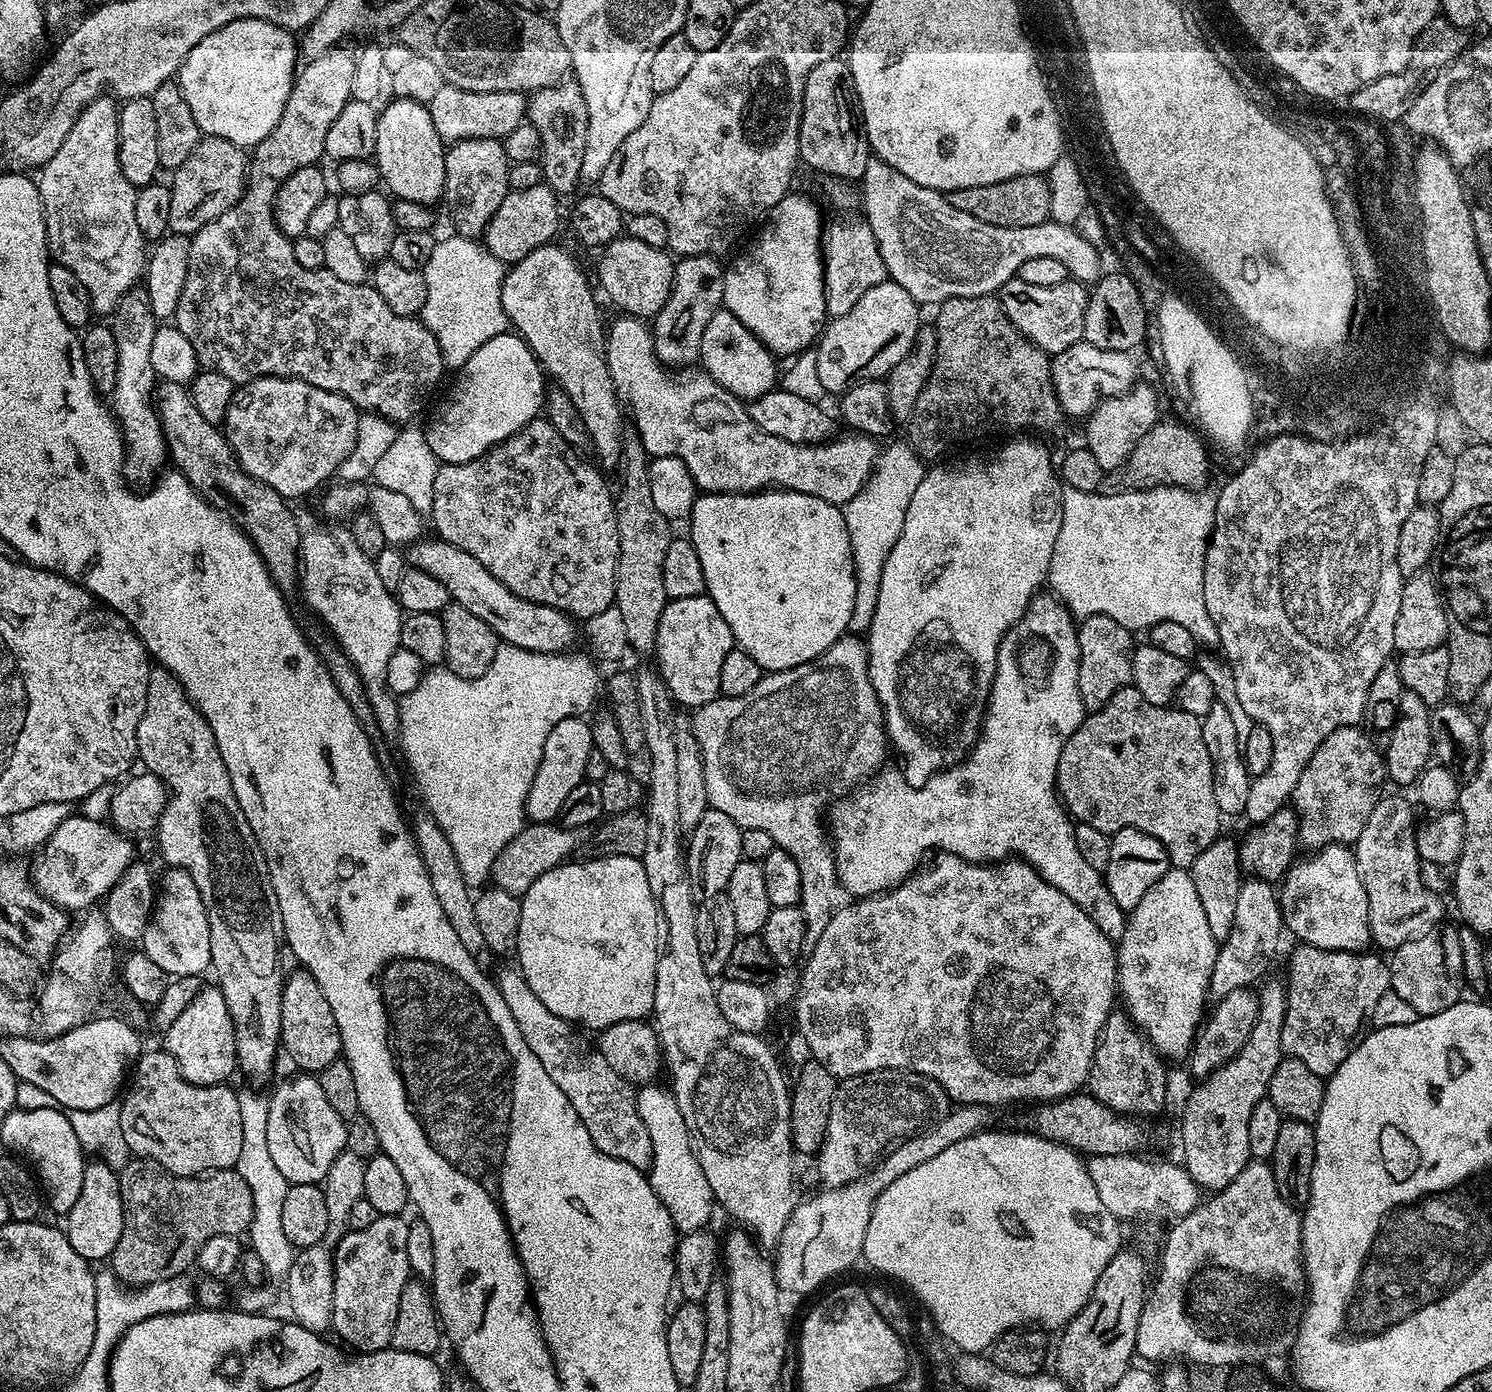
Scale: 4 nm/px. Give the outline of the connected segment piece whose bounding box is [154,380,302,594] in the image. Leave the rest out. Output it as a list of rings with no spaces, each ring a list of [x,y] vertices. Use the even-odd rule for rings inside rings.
[[[169,380],[163,381],[157,387],[154,393],[154,403],[160,414],[160,425],[162,426],[162,430],[164,431],[164,437],[166,438],[166,442],[168,443],[168,455],[170,457],[171,463],[179,470],[181,474],[187,478],[188,481],[194,486],[194,490],[198,493],[207,504],[213,504],[214,507],[219,508],[221,512],[224,513],[228,519],[233,520],[245,534],[252,540],[253,546],[258,550],[258,554],[263,558],[264,564],[268,568],[268,572],[272,576],[272,581],[279,586],[281,592],[288,594],[291,593],[290,590],[292,587],[294,589],[298,584],[298,573],[301,571],[301,561],[300,561],[300,546],[301,546],[301,537],[302,537],[302,529],[300,530],[299,526],[296,525],[296,516],[291,512],[289,501],[285,500],[284,497],[278,495],[274,489],[270,486],[266,486],[262,482],[258,482],[254,477],[247,472],[243,466],[239,462],[236,461],[236,455],[234,454],[234,450],[228,444],[228,439],[225,438],[223,431],[217,425],[211,424],[210,422],[206,422],[206,418],[202,418],[202,414],[198,414],[198,406],[194,406],[192,404],[192,393],[189,391],[185,385],[175,384],[174,382],[170,382]]]

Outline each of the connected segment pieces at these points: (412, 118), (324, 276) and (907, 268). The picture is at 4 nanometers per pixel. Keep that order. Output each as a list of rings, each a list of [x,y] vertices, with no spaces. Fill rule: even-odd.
[[[396,98],[391,101],[393,104],[388,104],[379,113],[376,125],[378,126],[378,138],[376,139],[376,155],[374,157],[378,170],[380,171],[380,179],[382,181],[383,187],[387,189],[389,193],[396,200],[409,200],[410,202],[418,202],[419,204],[426,204],[429,206],[435,205],[435,200],[438,201],[443,197],[444,194],[444,153],[446,151],[445,141],[441,140],[438,130],[434,130],[434,122],[430,118],[427,107],[425,105],[419,104],[416,100],[409,100],[407,98]]]
[[[337,46],[329,48],[327,52],[313,55],[311,60],[312,62],[305,68],[303,65],[299,69],[286,106],[282,110],[282,118],[278,118],[278,126],[274,126],[274,130],[270,130],[270,134],[266,134],[266,138],[262,138],[262,142],[251,149],[248,175],[240,201],[234,206],[230,206],[230,210],[218,214],[218,218],[206,222],[206,226],[202,226],[191,237],[189,269],[186,270],[185,286],[182,288],[181,298],[178,299],[174,326],[178,330],[182,330],[182,334],[186,334],[186,338],[190,338],[190,346],[194,346],[197,361],[209,372],[226,374],[226,378],[230,378],[233,385],[248,384],[260,376],[290,376],[294,380],[310,382],[310,386],[318,386],[322,390],[342,394],[346,398],[350,398],[350,402],[365,413],[376,413],[384,416],[388,421],[408,422],[411,421],[408,419],[416,412],[416,399],[419,396],[430,395],[435,390],[436,383],[443,378],[444,372],[446,373],[444,358],[434,334],[420,318],[394,314],[394,310],[390,310],[390,306],[386,306],[386,302],[382,302],[382,294],[378,294],[378,290],[374,290],[371,283],[342,282],[342,278],[334,278],[334,274],[330,274],[325,267],[318,270],[306,270],[306,266],[302,266],[298,263],[298,258],[294,258],[292,240],[276,224],[276,195],[280,184],[286,182],[286,178],[290,178],[290,174],[294,174],[294,170],[313,167],[317,163],[316,159],[324,156],[326,133],[330,131],[330,125],[333,124],[334,118],[338,118],[338,114],[342,114],[348,101],[353,99],[352,87],[358,61],[356,56],[352,57],[344,46]]]
[[[875,158],[869,159],[862,187],[863,215],[874,230],[874,238],[888,271],[888,279],[902,286],[902,290],[906,290],[906,294],[910,294],[910,298],[914,298],[921,306],[939,306],[944,301],[959,296],[991,296],[999,293],[1001,286],[1019,273],[1022,262],[1030,262],[1030,258],[1058,258],[1058,262],[1066,266],[1069,277],[1085,286],[1095,285],[1102,275],[1099,250],[1086,237],[1079,236],[1077,229],[1071,224],[1049,222],[1021,228],[983,224],[978,218],[974,218],[974,214],[954,210],[945,193],[918,186],[918,182],[910,182],[910,178],[898,174],[898,170]]]

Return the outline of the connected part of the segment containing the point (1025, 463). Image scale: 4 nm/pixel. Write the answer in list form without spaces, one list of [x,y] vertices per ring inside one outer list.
[[[1028,438],[1009,439],[1012,441],[1009,444],[1002,445],[989,460],[976,460],[969,468],[963,468],[960,464],[944,464],[945,462],[940,462],[935,466],[929,467],[925,471],[918,490],[914,490],[914,498],[910,498],[910,506],[906,506],[906,522],[902,522],[902,534],[898,534],[898,542],[894,542],[894,550],[890,550],[890,558],[886,558],[886,566],[882,566],[882,582],[878,586],[878,606],[874,610],[874,618],[870,622],[866,633],[866,643],[868,645],[868,680],[872,683],[872,689],[876,692],[876,702],[882,709],[882,728],[886,733],[887,743],[889,740],[896,747],[897,754],[904,759],[904,765],[902,765],[904,780],[913,786],[927,784],[931,776],[935,776],[937,772],[944,771],[945,768],[952,767],[953,764],[961,763],[964,757],[972,751],[977,738],[980,737],[980,730],[984,723],[984,710],[988,707],[988,696],[992,693],[992,683],[994,682],[994,674],[996,673],[996,659],[998,658],[998,650],[1000,649],[1002,638],[1022,619],[1024,613],[1028,610],[1028,605],[1032,603],[1032,597],[1043,589],[1040,587],[1045,587],[1048,578],[1050,558],[1054,554],[1054,542],[1058,542],[1058,530],[1062,526],[1062,498],[1064,497],[1062,481],[1058,475],[1058,468],[1054,460],[1052,464],[1052,456],[1048,453],[1047,446],[1039,444],[1036,440],[1024,439]]]

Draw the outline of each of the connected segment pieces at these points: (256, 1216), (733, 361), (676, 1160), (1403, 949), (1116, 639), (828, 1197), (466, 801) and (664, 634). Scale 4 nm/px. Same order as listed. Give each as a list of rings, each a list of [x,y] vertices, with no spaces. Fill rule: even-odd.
[[[243,1090],[237,1091],[236,1097],[238,1110],[242,1110],[242,1150],[238,1153],[238,1162],[234,1171],[243,1178],[246,1186],[250,1186],[250,1194],[254,1198],[250,1248],[257,1252],[259,1258],[262,1258],[262,1266],[269,1277],[280,1275],[280,1278],[284,1278],[287,1277],[292,1265],[291,1259],[285,1258],[280,1265],[276,1265],[268,1253],[293,1251],[291,1242],[282,1231],[282,1201],[285,1200],[290,1185],[282,1174],[282,1170],[274,1166],[274,1158],[270,1155],[270,1145],[266,1143],[269,1097],[259,1096],[256,1092],[243,1092]]]
[[[727,310],[716,312],[714,318],[710,318],[710,322],[704,327],[699,363],[703,371],[729,390],[741,390],[740,388],[772,390],[778,384],[777,357],[773,356],[749,328],[742,326],[742,322],[738,322],[738,318],[734,318],[734,314]]]
[[[644,1086],[636,1093],[638,1114],[646,1126],[646,1134],[650,1134],[652,1147],[652,1163],[646,1172],[648,1182],[666,1206],[677,1233],[698,1232],[709,1227],[708,1219],[714,1209],[710,1182],[706,1182],[706,1174],[700,1172],[692,1136],[688,1132],[686,1118],[682,1118],[682,1110],[678,1110],[676,1097],[667,1087],[656,1087]],[[700,1192],[704,1196],[700,1196]]]
[[[1441,922],[1436,927],[1426,930],[1418,938],[1410,942],[1402,942],[1402,946],[1391,949],[1388,969],[1390,970],[1390,990],[1399,994],[1410,1006],[1414,1006],[1417,1017],[1442,1014],[1442,1010],[1450,1010],[1450,1006],[1460,1003],[1462,993],[1466,988],[1463,976],[1463,962],[1461,943],[1457,932],[1457,925]]]
[[[1094,614],[1083,617],[1076,629],[1078,638],[1078,694],[1082,694],[1085,713],[1097,712],[1114,693],[1132,684],[1133,633],[1126,626],[1114,622],[1114,618]]]
[[[961,1104],[949,1111],[947,1118],[939,1121],[935,1128],[902,1142],[888,1153],[885,1160],[860,1179],[843,1184],[841,1188],[820,1190],[824,1192],[810,1197],[805,1204],[797,1203],[782,1230],[780,1242],[774,1249],[777,1285],[785,1293],[812,1292],[831,1276],[846,1271],[856,1259],[859,1261],[864,1250],[866,1226],[870,1222],[872,1206],[880,1197],[880,1191],[922,1162],[938,1158],[938,1154],[942,1154],[946,1146],[954,1146],[954,1142],[962,1142],[985,1131],[991,1125],[988,1123],[992,1120],[992,1112],[993,1109],[987,1104]]]
[[[501,643],[486,674],[467,680],[447,670],[428,670],[414,690],[399,697],[398,743],[404,747],[408,768],[420,787],[423,807],[438,822],[458,858],[462,878],[473,890],[483,889],[489,883],[498,854],[502,854],[505,846],[525,827],[526,794],[530,782],[534,782],[542,746],[546,746],[550,730],[554,730],[562,718],[583,717],[593,711],[596,692],[598,696],[602,688],[602,676],[600,680],[590,657],[572,655],[535,652]]]
[[[707,594],[667,601],[662,610],[661,620],[658,622],[654,659],[656,658],[657,664],[655,667],[664,680],[664,685],[668,688],[668,695],[679,707],[681,704],[684,708],[695,710],[721,695],[719,674],[722,671],[722,662],[725,661],[726,654],[730,654],[732,649],[734,649],[734,641],[730,626],[726,626],[726,618],[718,614],[718,606],[714,606],[714,602]]]

